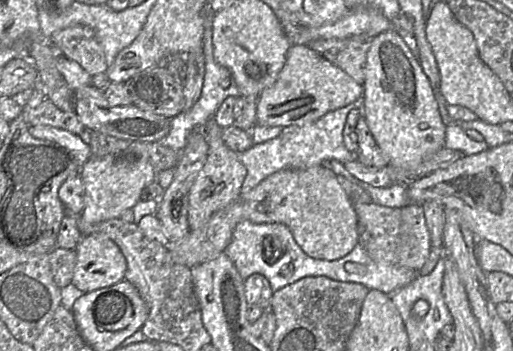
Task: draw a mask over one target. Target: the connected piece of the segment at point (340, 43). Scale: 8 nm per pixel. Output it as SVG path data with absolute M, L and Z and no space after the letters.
M359 34L344 39L317 39L308 46L363 85L367 52L374 37Z

